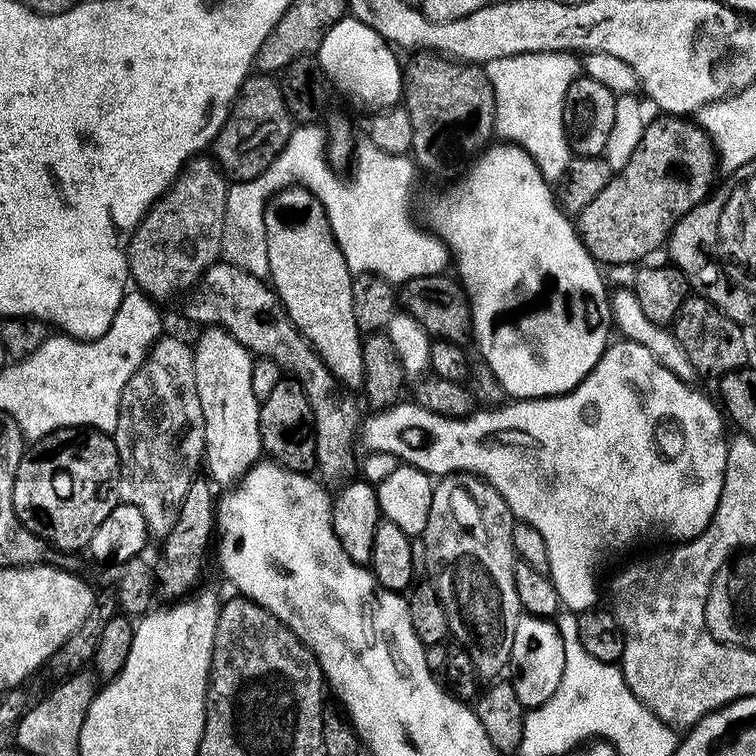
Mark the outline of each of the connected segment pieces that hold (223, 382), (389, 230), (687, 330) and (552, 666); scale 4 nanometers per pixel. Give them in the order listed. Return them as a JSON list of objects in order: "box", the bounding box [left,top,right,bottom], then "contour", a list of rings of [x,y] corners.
[{"box":[193,326,262,486],"contour":[[[215,326],[203,329],[202,336],[194,344],[193,356],[195,358],[195,386],[198,387],[199,401],[202,404],[203,421],[206,422],[206,438],[204,439],[204,458],[207,475],[213,485],[228,486],[233,483],[245,470],[252,467],[261,459],[260,442],[260,408],[262,402],[256,399],[254,388],[251,385],[251,371],[253,370],[253,355],[224,328]]]},{"box":[220,123,450,286],"contour":[[[299,123],[293,127],[284,149],[260,176],[229,185],[220,243],[223,259],[255,276],[267,277],[269,252],[265,210],[275,194],[285,188],[301,186],[314,193],[324,206],[331,232],[353,275],[370,272],[394,286],[402,286],[414,277],[443,275],[450,264],[447,244],[433,233],[418,229],[412,220],[412,188],[418,173],[416,162],[409,155],[388,153],[368,136],[362,136],[354,146],[352,167],[355,172],[348,180],[327,158],[329,137],[321,123]]]},{"box":[674,294,749,378],"contour":[[[699,294],[689,295],[674,321],[675,336],[678,342],[681,343],[682,350],[686,352],[686,356],[693,364],[694,370],[701,377],[713,376],[713,378],[719,378],[728,372],[732,372],[736,368],[745,367],[749,363],[748,340],[744,337],[744,331],[745,329],[741,325],[733,322],[727,314],[722,310],[718,310],[709,300],[704,299]]]},{"box":[510,614,564,710],"contour":[[[522,614],[514,630],[511,667],[516,673],[510,676],[518,702],[525,710],[541,708],[558,690],[564,673],[564,643],[560,628],[552,625],[551,619],[543,616]]]}]

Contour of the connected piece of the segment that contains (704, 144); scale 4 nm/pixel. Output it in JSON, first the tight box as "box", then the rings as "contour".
{"box":[574,114,717,266],"contour":[[[660,114],[657,117],[657,120],[649,119],[645,123],[642,140],[625,168],[617,171],[602,194],[598,194],[598,198],[594,198],[594,202],[590,202],[590,206],[586,206],[575,217],[574,223],[580,233],[580,241],[601,266],[635,265],[636,260],[646,259],[655,248],[663,249],[675,230],[676,223],[690,210],[699,208],[717,183],[716,150],[700,125],[683,116]]]}

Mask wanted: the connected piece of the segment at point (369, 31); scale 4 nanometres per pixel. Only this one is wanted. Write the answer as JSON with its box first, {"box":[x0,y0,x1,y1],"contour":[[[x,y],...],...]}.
{"box":[316,14,403,110],"contour":[[[348,14],[323,36],[316,53],[325,77],[348,95],[374,110],[395,107],[403,97],[403,67],[395,49],[372,28]]]}

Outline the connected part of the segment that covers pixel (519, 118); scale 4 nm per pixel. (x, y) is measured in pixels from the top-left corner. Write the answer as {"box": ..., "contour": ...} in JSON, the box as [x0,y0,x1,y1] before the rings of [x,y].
{"box":[486,52,581,181],"contour":[[[527,52],[494,58],[486,71],[496,103],[495,135],[526,150],[545,180],[560,181],[574,155],[565,131],[566,98],[568,88],[581,75],[581,61],[571,52]]]}

